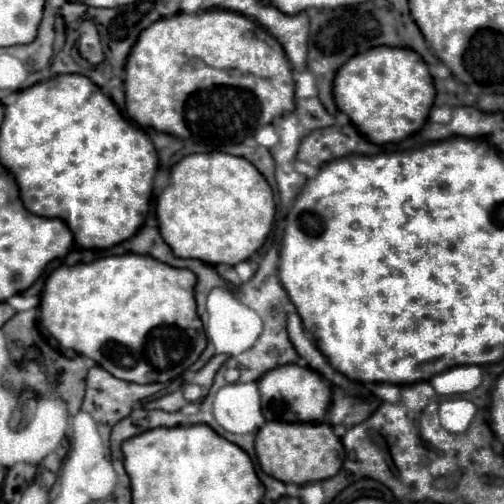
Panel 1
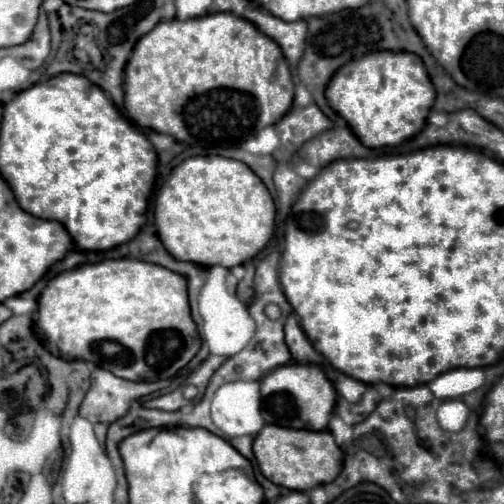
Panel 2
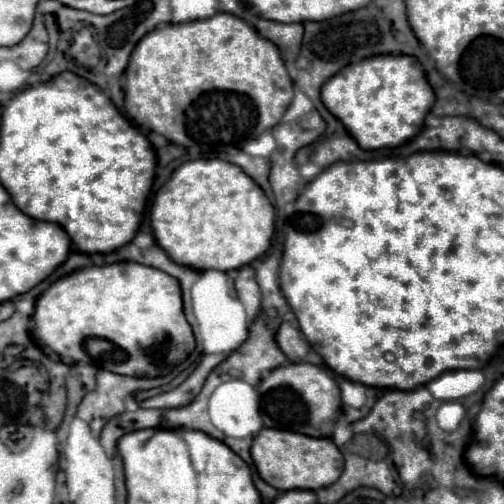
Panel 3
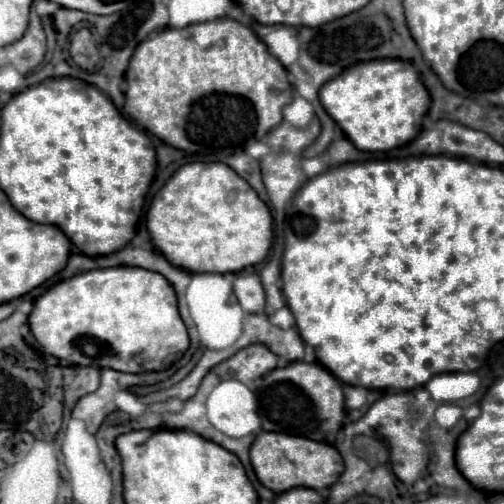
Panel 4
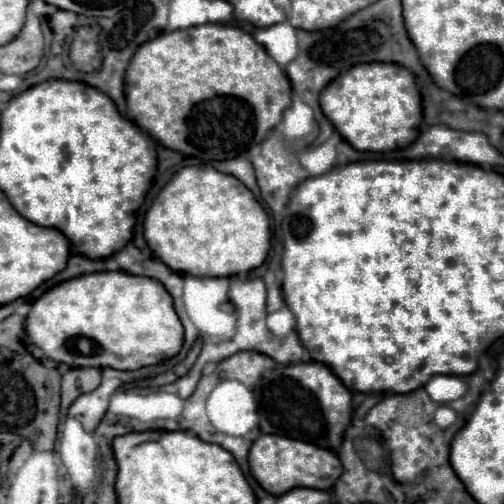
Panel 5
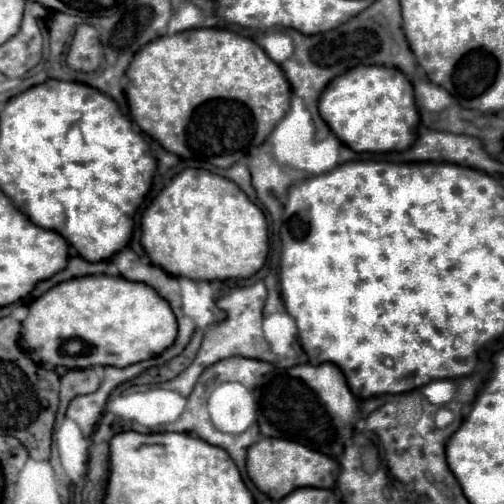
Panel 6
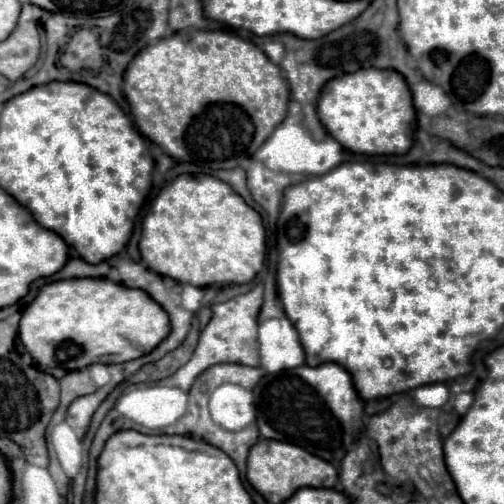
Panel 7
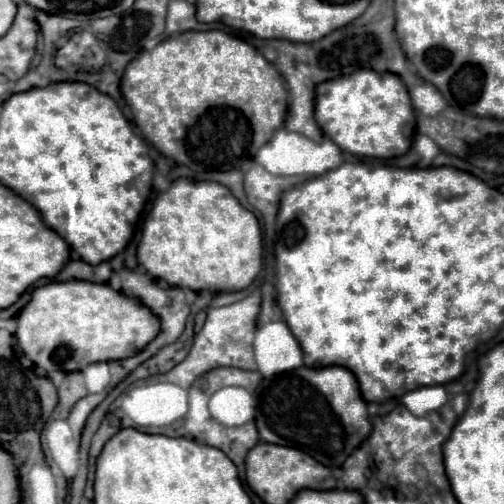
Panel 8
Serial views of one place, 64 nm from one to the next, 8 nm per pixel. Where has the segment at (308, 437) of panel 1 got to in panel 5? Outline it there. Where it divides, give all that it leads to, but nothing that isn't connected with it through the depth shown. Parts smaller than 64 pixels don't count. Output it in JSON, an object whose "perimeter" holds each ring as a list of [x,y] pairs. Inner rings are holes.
{"perimeter":[[[262,434],[250,448],[248,456],[250,474],[256,478],[256,482],[272,496],[282,496],[284,492],[306,486],[306,488],[318,488],[318,490],[330,490],[338,476],[342,474],[342,464],[336,454],[330,450],[322,450],[314,444],[306,444],[300,440],[290,440],[284,436],[272,436]]]}

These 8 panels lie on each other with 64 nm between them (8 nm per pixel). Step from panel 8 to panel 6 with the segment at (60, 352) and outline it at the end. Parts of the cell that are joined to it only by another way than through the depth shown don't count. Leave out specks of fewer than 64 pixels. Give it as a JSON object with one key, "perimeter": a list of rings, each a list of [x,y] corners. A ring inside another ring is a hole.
{"perimeter":[[[106,274],[82,276],[56,284],[38,300],[34,300],[26,320],[22,322],[22,338],[28,348],[34,350],[44,364],[66,368],[88,368],[96,364],[124,368],[128,364],[148,360],[158,356],[174,342],[176,330],[176,318],[168,302],[162,300],[150,286]]]}

